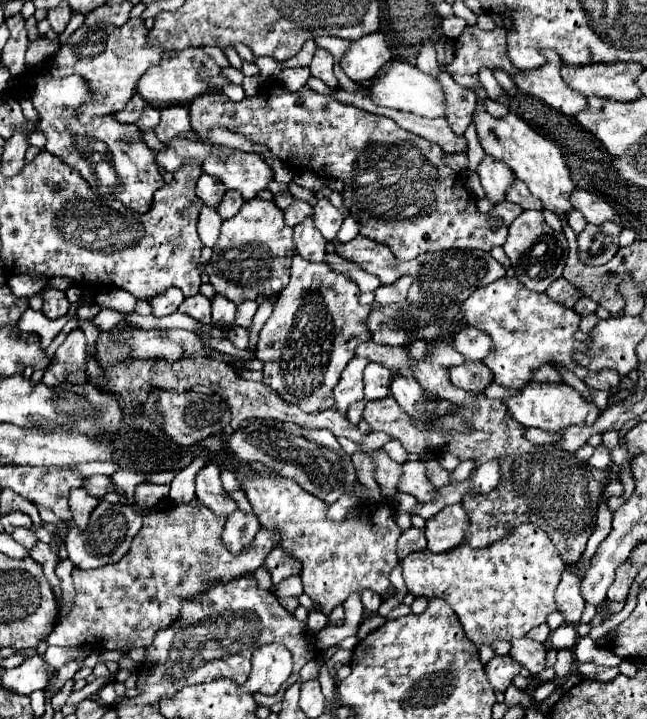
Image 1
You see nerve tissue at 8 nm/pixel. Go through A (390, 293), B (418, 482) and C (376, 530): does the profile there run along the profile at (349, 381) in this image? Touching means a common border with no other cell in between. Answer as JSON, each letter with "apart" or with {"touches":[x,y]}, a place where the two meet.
{"A":"apart","B":"apart","C":"apart"}

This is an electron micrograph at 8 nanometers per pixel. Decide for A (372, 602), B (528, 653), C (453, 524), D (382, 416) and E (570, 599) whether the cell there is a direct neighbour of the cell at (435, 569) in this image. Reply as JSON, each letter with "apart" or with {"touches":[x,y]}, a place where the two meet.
{"A":"apart","B":{"touches":[517,638]},"C":{"touches":[442,552]},"D":{"touches":[515,528]},"E":{"touches":[556,589]}}

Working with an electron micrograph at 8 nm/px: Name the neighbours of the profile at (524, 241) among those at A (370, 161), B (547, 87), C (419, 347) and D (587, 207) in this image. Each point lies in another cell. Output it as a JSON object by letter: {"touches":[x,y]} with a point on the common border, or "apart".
{"A":{"touches":[506,237]},"B":"apart","C":"apart","D":"apart"}

